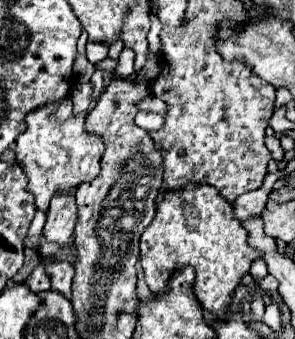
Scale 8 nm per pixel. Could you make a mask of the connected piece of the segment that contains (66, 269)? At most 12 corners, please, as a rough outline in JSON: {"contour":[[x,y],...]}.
{"contour":[[45,262],[53,290],[71,296],[73,264]]}

